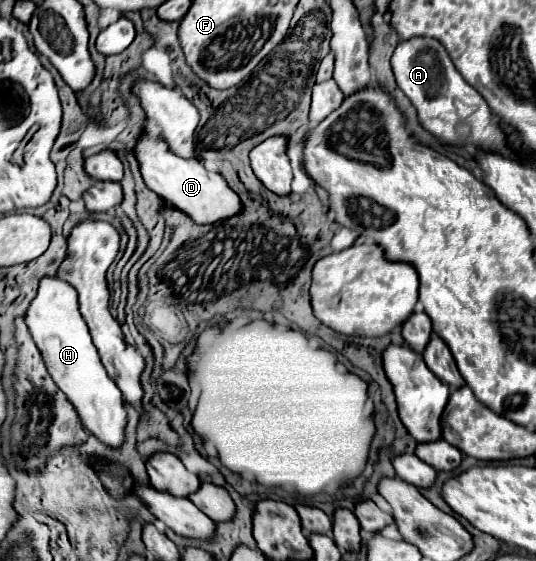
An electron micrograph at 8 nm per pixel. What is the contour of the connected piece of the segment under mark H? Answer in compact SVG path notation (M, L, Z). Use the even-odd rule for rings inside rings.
M42 279L38 295L26 313L26 325L46 359L46 367L56 381L56 385L74 401L74 407L80 415L82 427L98 437L100 441L120 447L126 427L126 409L122 403L122 393L116 383L106 375L106 369L100 363L98 351L90 339L88 325L78 311L78 293L74 287L66 285L60 279Z

